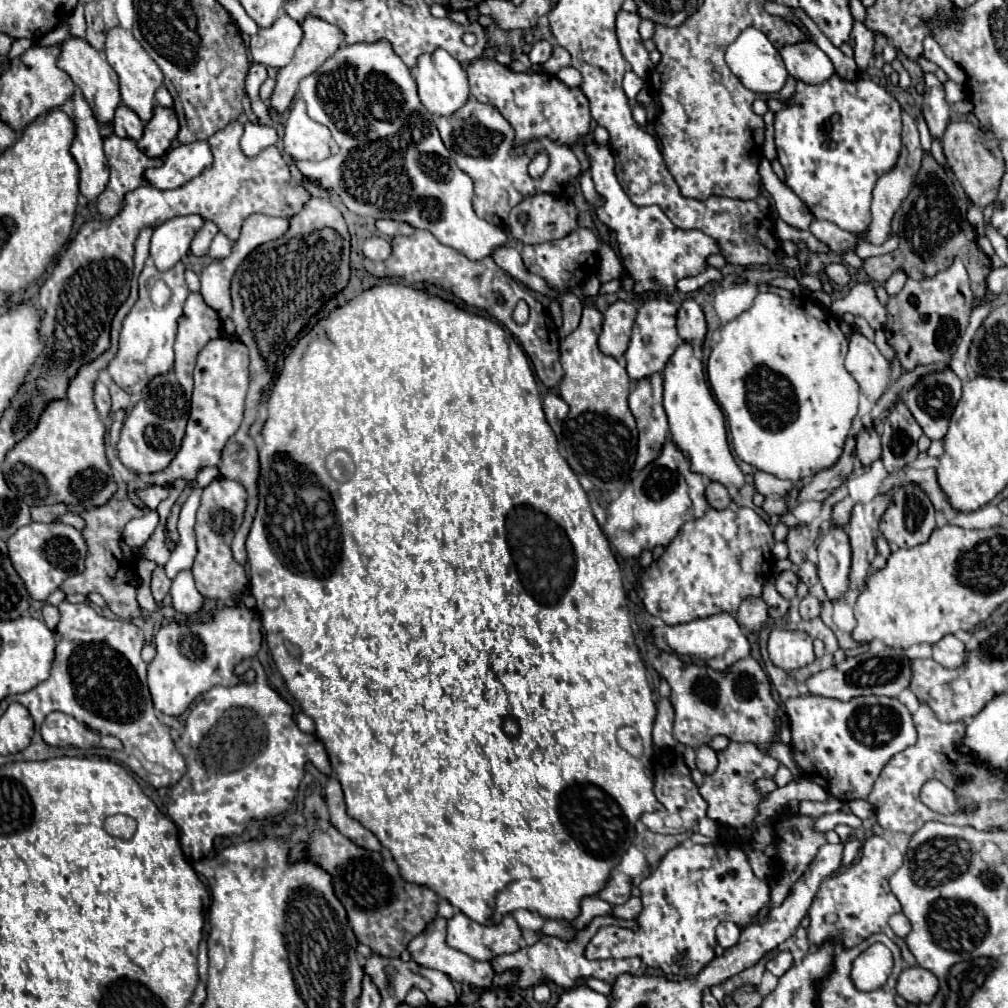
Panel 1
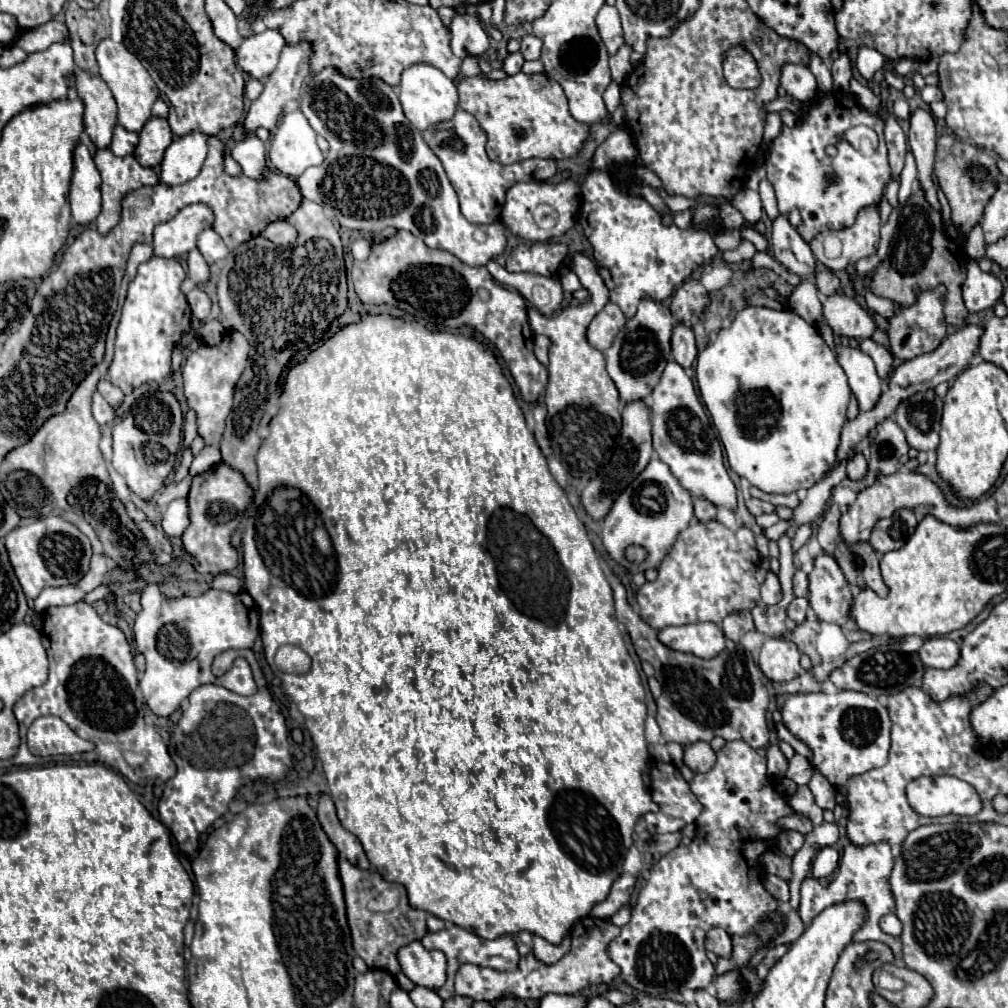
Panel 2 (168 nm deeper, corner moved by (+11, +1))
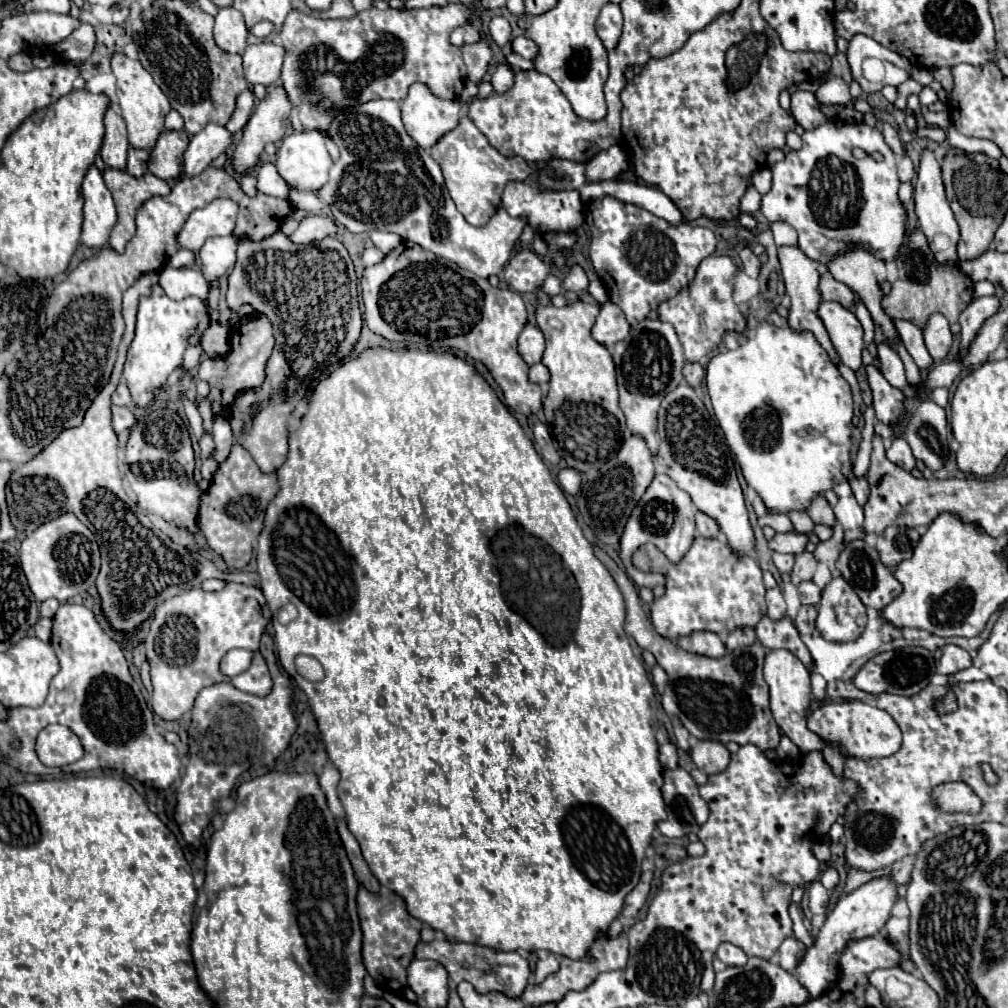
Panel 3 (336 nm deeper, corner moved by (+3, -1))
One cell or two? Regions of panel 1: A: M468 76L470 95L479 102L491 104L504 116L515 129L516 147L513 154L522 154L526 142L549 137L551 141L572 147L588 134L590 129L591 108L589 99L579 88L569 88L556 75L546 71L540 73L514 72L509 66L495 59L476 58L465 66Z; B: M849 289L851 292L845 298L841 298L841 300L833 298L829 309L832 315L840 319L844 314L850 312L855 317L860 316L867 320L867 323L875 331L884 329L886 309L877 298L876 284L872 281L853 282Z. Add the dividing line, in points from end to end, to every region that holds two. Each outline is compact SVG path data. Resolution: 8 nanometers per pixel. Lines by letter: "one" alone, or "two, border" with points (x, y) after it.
A: one
B: one

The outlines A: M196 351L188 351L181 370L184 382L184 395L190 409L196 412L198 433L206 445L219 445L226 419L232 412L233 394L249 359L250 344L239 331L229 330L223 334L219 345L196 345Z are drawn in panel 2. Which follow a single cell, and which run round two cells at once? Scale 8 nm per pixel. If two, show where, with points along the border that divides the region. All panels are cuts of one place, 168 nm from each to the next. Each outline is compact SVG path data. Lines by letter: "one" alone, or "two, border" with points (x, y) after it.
A: one

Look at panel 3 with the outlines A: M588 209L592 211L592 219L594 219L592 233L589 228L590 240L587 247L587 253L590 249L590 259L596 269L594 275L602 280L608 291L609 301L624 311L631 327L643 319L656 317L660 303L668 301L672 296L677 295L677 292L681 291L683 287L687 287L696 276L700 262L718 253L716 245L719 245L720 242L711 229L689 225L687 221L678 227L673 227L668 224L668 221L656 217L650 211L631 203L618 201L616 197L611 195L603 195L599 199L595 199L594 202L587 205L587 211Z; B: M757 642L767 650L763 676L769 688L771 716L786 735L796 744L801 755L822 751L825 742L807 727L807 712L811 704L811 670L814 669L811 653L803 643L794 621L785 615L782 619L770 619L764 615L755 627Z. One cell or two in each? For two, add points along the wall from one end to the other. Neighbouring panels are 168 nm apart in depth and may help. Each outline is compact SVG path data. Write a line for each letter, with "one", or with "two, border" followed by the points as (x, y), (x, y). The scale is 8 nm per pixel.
A: one
B: two, border (767, 650), (770, 648), (787, 648), (810, 670)

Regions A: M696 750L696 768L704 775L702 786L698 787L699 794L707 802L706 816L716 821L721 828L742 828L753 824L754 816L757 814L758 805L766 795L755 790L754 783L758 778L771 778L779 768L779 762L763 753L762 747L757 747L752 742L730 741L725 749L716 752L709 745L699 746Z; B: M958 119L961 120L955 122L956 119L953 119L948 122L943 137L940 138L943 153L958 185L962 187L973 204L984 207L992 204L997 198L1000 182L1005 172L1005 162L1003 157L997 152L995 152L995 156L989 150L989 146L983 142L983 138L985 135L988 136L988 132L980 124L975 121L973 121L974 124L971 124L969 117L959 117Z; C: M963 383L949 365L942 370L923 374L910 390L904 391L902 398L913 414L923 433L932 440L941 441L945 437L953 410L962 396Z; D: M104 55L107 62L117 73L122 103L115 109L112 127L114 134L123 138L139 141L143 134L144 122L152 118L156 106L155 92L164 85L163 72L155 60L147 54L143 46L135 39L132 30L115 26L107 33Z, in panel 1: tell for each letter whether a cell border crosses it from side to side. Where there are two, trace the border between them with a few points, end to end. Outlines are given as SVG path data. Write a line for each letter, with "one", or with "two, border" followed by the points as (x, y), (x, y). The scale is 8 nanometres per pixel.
A: two, border (717, 752), (716, 767), (710, 773), (704, 775)
B: one
C: one
D: two, border (122, 103), (130, 107), (143, 123)

